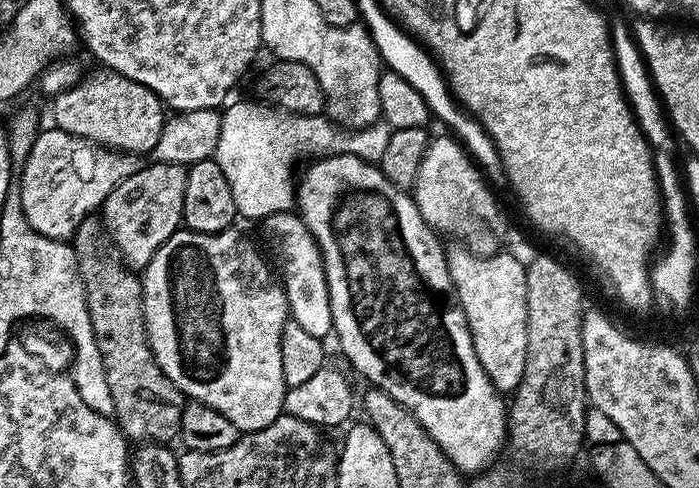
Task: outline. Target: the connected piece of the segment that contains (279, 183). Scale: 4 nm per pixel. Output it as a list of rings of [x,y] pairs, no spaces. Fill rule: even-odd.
[[[256,100],[231,101],[221,113],[218,144],[213,159],[226,176],[234,197],[237,213],[244,219],[263,220],[274,213],[289,211],[296,202],[294,176],[292,168],[297,154],[304,151],[311,157],[323,158],[327,155],[356,155],[368,163],[378,164],[389,141],[390,127],[383,121],[377,121],[370,127],[340,131],[325,115],[298,116],[285,113]]]

